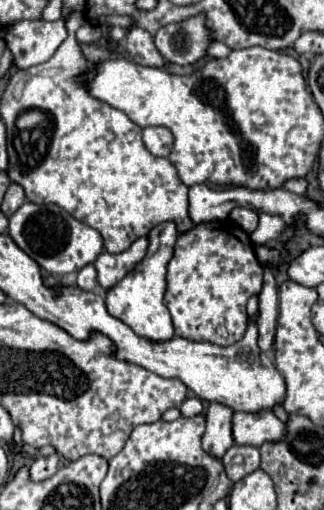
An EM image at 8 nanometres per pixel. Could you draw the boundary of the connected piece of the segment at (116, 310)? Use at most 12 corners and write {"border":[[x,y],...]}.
{"border":[[162,222],[136,270],[106,292],[106,308],[138,336],[174,336],[162,302],[178,230]]}

